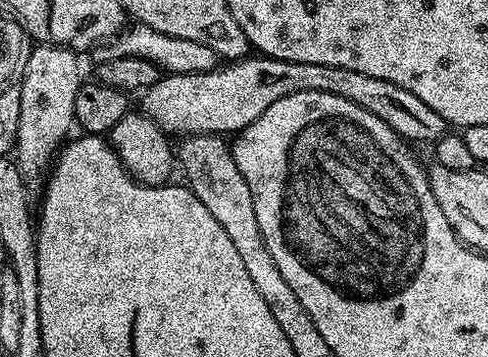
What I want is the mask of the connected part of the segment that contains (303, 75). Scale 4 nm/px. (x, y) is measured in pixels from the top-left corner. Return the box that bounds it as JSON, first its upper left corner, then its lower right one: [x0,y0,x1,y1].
[141,54,445,142]

